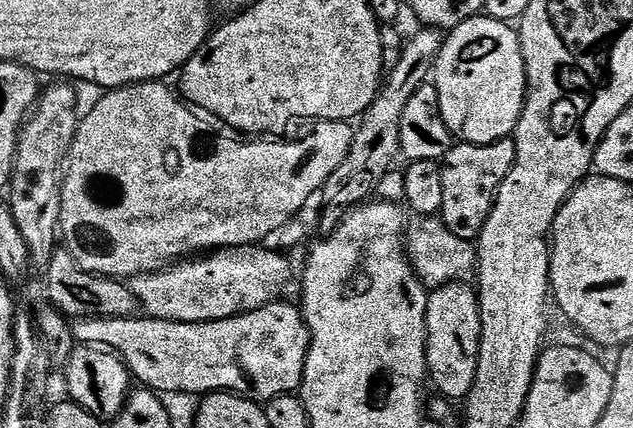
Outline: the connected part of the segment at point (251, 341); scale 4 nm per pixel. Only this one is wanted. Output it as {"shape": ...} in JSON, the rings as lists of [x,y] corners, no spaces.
{"shape":[[[280,299],[252,313],[205,323],[162,321],[146,315],[80,317],[71,330],[80,345],[97,345],[118,353],[132,378],[160,395],[226,391],[266,403],[298,390],[311,346],[311,331],[302,308],[285,302]]]}

